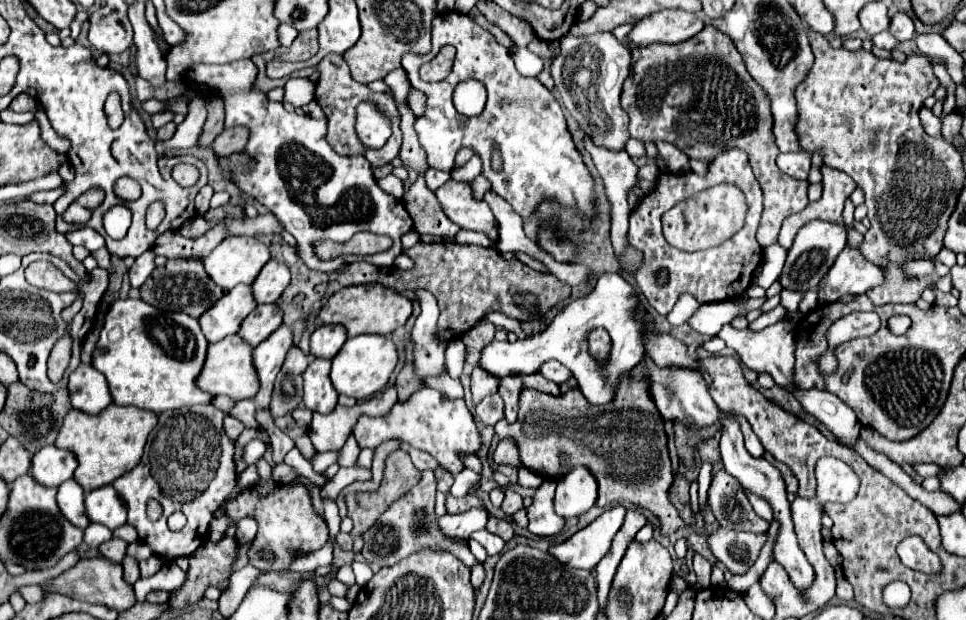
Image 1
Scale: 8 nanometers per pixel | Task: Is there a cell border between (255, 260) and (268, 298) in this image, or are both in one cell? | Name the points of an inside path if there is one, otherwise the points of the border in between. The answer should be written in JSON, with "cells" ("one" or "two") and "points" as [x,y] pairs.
{"cells":"two","points":[[250,285],[253,285],[255,278],[263,269],[263,266],[265,266],[265,264],[267,264],[267,262],[269,262],[270,259],[272,259]]}

